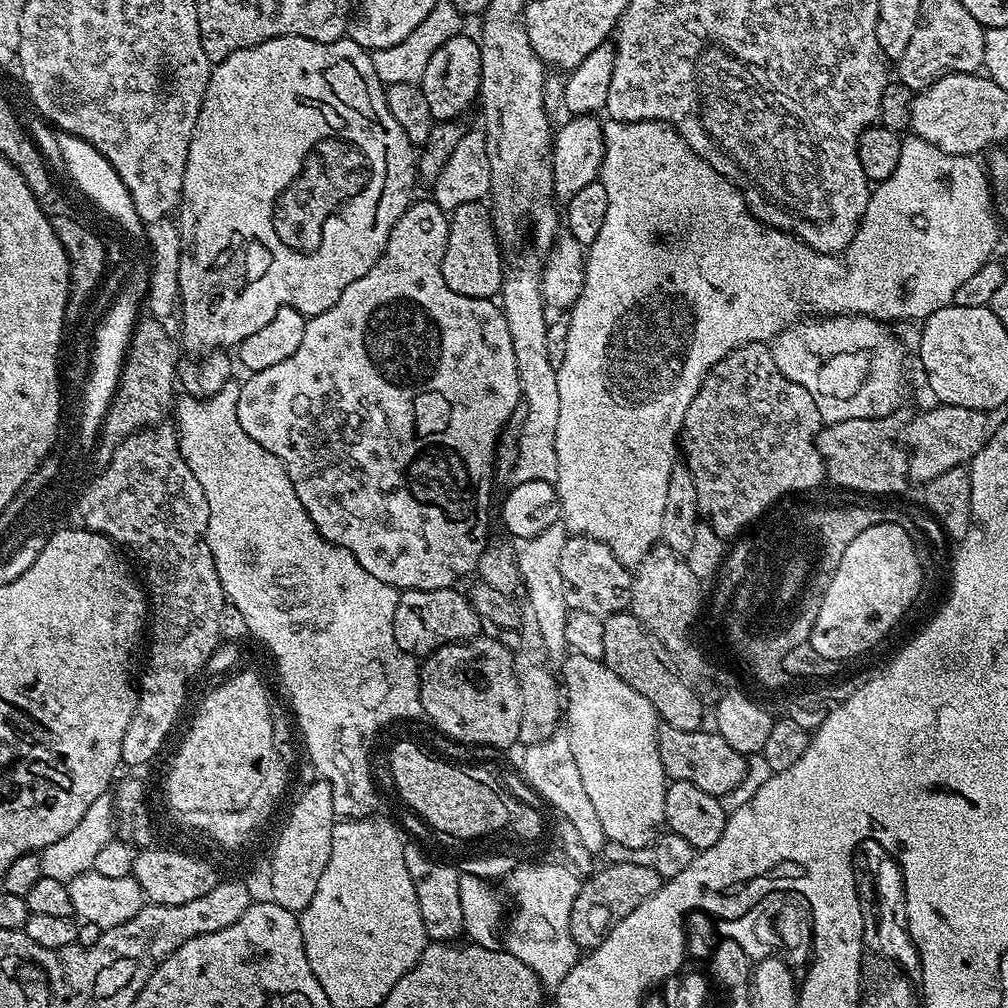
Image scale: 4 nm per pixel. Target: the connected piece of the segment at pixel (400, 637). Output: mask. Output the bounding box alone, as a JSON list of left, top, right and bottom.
[394,587,482,658]

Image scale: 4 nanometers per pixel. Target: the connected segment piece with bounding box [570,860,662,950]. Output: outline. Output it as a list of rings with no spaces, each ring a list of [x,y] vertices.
[[[624,860],[621,864],[608,864],[605,868],[597,867],[592,875],[579,885],[574,898],[574,906],[570,910],[570,934],[576,947],[581,950],[597,948],[610,934],[610,930],[626,914],[630,914],[646,898],[650,898],[659,890],[662,881],[652,869],[651,863],[631,864]]]

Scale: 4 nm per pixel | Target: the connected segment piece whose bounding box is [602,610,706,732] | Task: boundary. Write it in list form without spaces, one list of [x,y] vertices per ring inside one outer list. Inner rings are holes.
[[[628,610],[615,612],[612,616],[606,617],[604,622],[604,633],[602,634],[602,654],[604,665],[626,686],[630,686],[654,706],[657,717],[667,727],[683,732],[695,732],[701,727],[704,720],[705,705],[694,689],[687,681],[680,678],[675,671],[663,659],[656,657],[654,649],[648,645],[649,637],[645,629],[641,627],[639,618],[632,616]]]

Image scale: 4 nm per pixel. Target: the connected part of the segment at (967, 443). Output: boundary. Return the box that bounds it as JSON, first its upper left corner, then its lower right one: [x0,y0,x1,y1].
[906,404,990,486]

